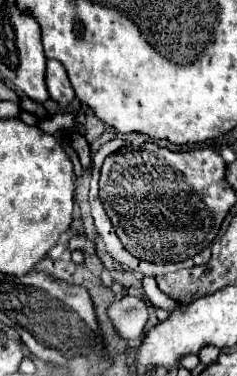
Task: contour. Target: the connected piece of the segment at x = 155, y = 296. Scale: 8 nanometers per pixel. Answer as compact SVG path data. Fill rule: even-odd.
M144 277L144 293L146 293L146 297L148 297L148 301L152 303L154 309L164 309L166 313L174 313L176 309L182 307L182 305L174 303L174 299L166 297L166 295L158 289L154 277Z

